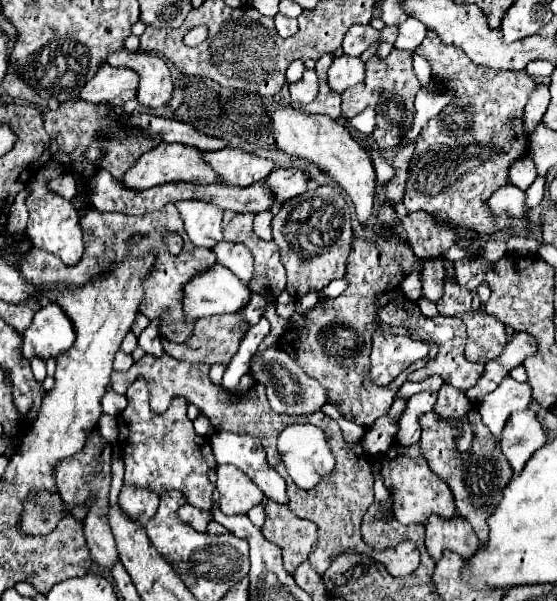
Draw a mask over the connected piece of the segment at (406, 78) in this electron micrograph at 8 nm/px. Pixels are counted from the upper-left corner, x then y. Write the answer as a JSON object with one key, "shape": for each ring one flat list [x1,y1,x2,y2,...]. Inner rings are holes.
{"shape":[[393,48,391,54,387,56,387,60,377,60,375,56,365,64,365,80,357,86,353,86,351,90,347,90,347,94,343,94,343,104,341,104,341,114,345,118,353,118,357,114,361,114,367,106,375,106,377,110,377,126,373,130,373,142,379,146,381,152,385,150,395,150,397,146,401,146,401,142,405,140,405,134,413,128,413,118,415,118,415,94,421,90,421,84,413,72,413,64,411,64,411,52,405,50,397,50]]}

